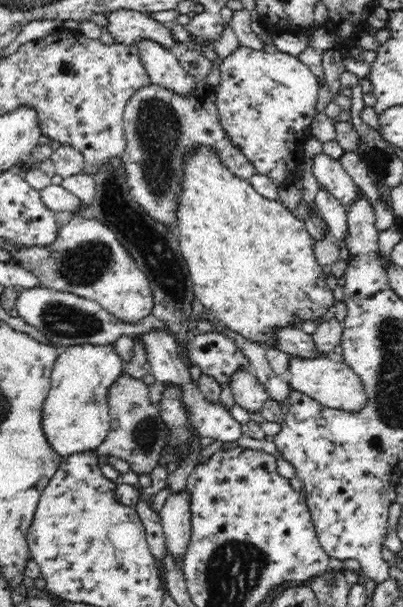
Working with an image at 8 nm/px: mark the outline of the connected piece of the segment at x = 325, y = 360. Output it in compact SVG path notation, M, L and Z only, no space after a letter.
M319 355L312 359L299 358L298 356L288 357L287 367L292 374L289 385L294 390L304 393L318 401L318 403L332 409L344 412L357 412L364 409L367 402L364 383L357 373L341 358L335 358L333 355Z

